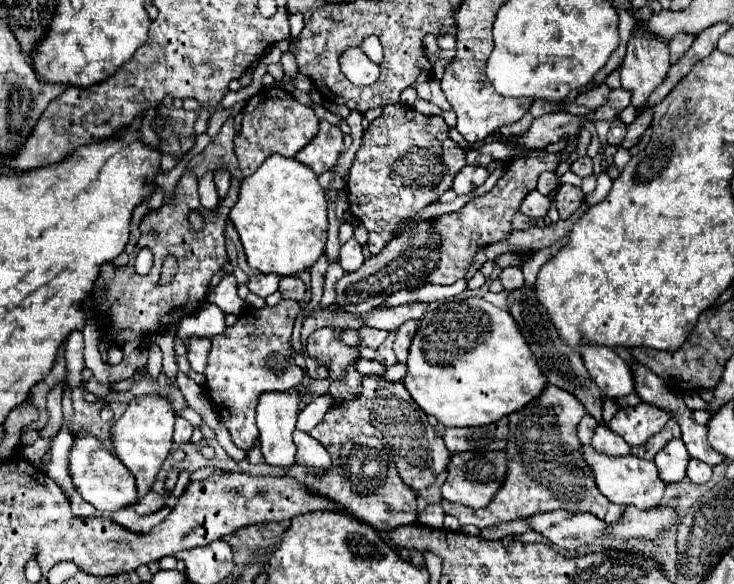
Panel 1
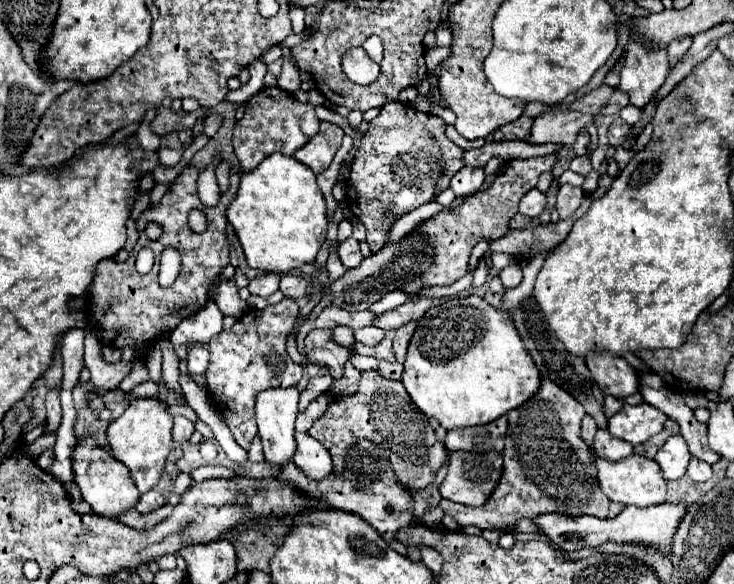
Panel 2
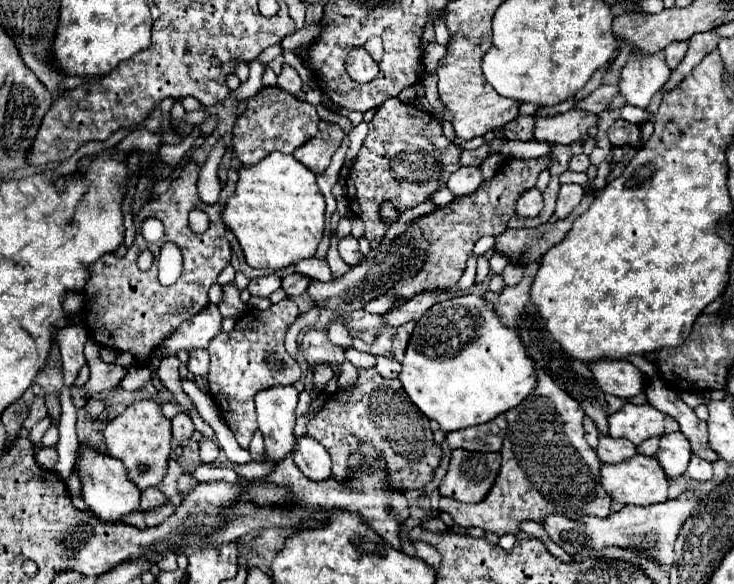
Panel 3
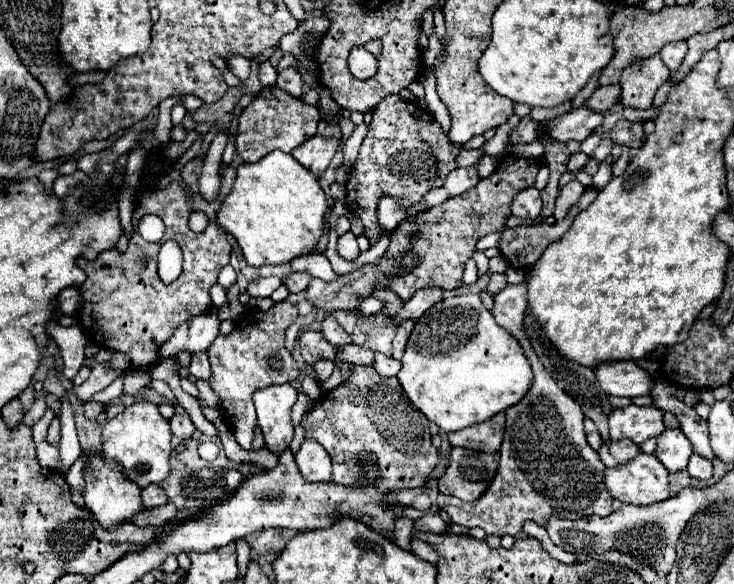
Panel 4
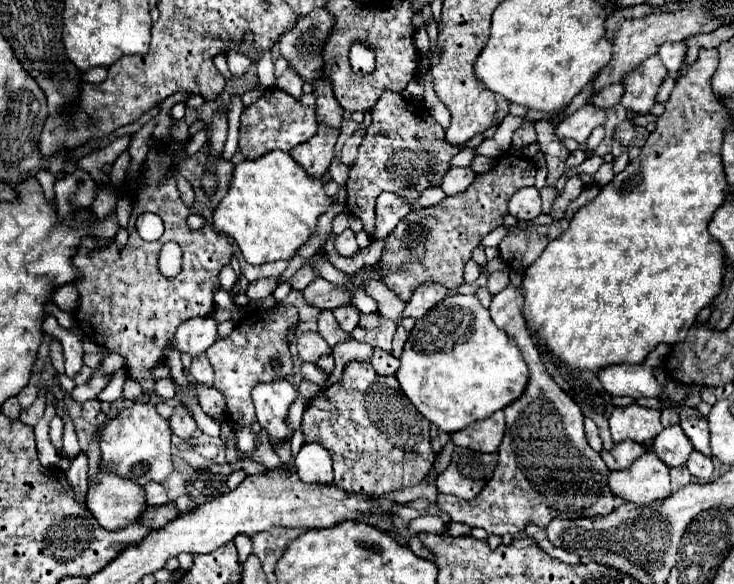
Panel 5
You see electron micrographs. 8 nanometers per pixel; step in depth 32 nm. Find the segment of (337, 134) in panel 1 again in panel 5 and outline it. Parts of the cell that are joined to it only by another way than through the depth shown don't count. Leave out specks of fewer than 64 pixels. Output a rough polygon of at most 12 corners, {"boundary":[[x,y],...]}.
{"boundary":[[320,126],[290,156],[320,180],[334,156],[336,130]]}

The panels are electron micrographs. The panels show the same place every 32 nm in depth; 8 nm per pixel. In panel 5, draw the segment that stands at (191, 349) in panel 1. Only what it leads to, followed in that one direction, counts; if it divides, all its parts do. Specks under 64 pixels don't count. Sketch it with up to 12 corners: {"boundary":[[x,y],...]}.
{"boundary":[[206,356],[192,360],[194,384],[212,386],[214,372]]}

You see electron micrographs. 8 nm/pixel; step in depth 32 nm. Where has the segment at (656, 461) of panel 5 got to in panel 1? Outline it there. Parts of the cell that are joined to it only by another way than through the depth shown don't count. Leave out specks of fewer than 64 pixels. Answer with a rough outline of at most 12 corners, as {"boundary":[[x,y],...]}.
{"boundary":[[584,446],[596,486],[614,504],[652,508],[666,484],[652,460]]}

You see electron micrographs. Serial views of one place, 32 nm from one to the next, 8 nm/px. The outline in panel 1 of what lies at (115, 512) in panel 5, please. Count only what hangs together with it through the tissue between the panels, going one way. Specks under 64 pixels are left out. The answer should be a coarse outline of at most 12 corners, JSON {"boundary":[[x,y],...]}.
{"boundary":[[90,432],[76,434],[70,476],[100,516],[138,502],[132,472]]}

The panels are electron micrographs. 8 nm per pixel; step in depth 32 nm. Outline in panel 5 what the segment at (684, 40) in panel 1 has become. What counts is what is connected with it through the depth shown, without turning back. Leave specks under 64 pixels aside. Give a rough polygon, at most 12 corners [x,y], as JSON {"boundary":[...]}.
{"boundary":[[686,42],[662,44],[658,56],[674,78],[686,54]]}

